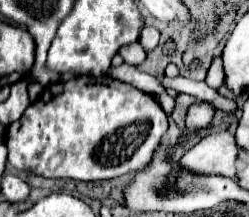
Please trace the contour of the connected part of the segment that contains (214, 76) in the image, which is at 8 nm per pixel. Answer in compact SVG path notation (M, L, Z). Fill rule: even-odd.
M216 58L208 70L208 76L204 80L210 88L220 88L222 86L222 58Z

